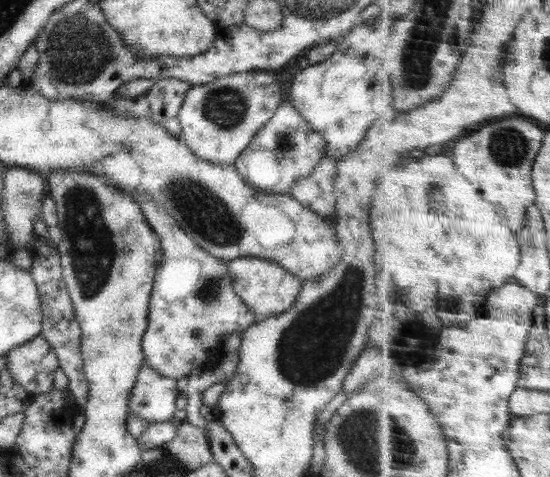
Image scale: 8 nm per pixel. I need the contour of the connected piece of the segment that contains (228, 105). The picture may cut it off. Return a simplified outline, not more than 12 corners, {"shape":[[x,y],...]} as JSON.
{"shape":[[270,71],[192,84],[177,118],[194,155],[234,165],[285,99]]}

